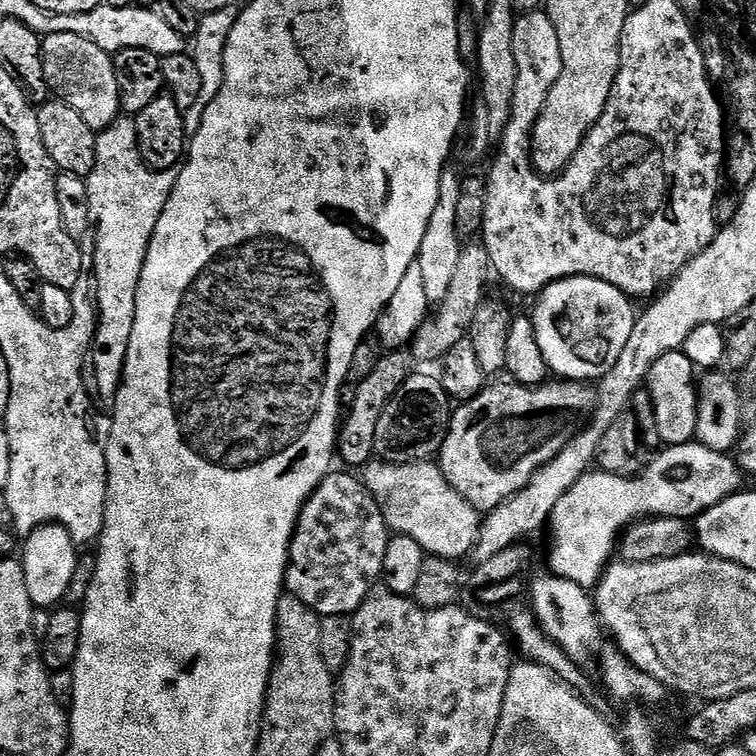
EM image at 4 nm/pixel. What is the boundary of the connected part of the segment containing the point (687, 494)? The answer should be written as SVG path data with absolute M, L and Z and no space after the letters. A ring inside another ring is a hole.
M698 442L665 447L639 476L616 476L612 472L590 470L582 478L578 478L578 482L574 482L574 486L570 486L566 494L562 494L558 506L554 506L552 511L552 549L548 552L548 560L552 563L551 571L555 575L572 580L578 586L589 590L595 589L604 577L604 569L613 559L618 541L629 525L641 518L657 516L691 521L706 510L718 506L718 502L722 502L727 496L741 491L740 479L740 466L731 455L715 452Z

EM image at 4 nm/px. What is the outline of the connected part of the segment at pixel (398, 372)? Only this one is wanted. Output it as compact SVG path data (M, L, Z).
M392 350L384 356L368 372L368 377L356 388L352 396L352 405L347 405L346 415L338 428L336 437L336 452L348 464L363 466L373 459L376 451L376 431L378 418L382 418L382 410L386 410L386 402L390 402L392 395L406 382L406 378L413 371L414 364L409 353L404 350Z

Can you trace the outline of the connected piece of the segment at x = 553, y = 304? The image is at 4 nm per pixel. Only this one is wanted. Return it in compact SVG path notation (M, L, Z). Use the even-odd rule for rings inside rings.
M567 276L564 280L556 280L553 284L547 284L535 300L536 309L530 312L530 317L538 347L548 364L549 373L565 380L596 382L606 375L610 366L618 362L618 357L630 338L630 330L634 330L638 315L637 309L632 309L633 301L622 290L593 276Z

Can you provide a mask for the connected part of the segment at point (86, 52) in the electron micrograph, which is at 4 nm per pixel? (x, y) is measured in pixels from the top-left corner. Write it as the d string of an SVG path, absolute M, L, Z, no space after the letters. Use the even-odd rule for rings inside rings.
M52 34L41 41L41 58L44 62L45 80L49 89L64 103L68 104L78 114L82 114L82 122L90 126L92 131L99 134L108 128L121 115L120 91L118 90L118 78L112 65L111 53L102 50L89 39L82 38L78 34Z

